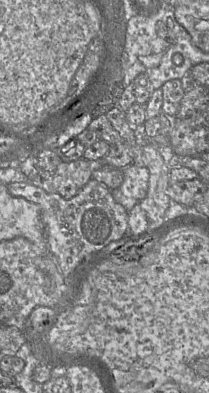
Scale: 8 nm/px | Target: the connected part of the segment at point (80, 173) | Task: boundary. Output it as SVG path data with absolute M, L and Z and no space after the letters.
M84 158L61 162L53 173L55 192L65 199L74 197L92 178L95 163Z

